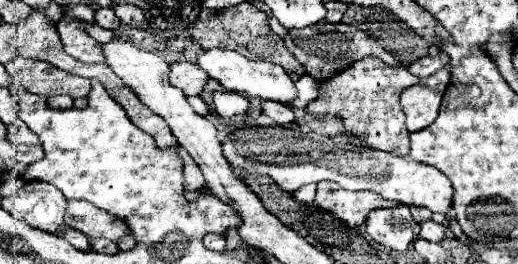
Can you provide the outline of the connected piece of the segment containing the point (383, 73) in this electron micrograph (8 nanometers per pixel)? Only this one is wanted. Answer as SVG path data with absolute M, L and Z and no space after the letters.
M366 56L354 64L350 64L342 74L336 74L334 78L322 80L318 84L318 98L308 106L308 112L314 116L320 114L340 114L346 122L346 132L364 138L364 144L368 148L386 150L394 156L406 156L410 150L408 130L404 122L404 112L400 108L400 92L412 84L418 84L420 80L408 72L406 66L386 66L380 58Z

